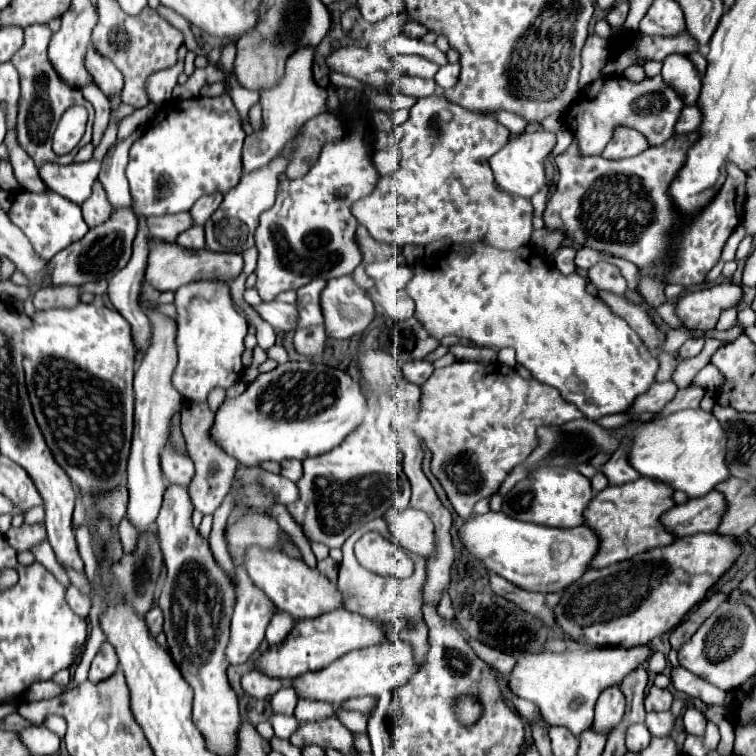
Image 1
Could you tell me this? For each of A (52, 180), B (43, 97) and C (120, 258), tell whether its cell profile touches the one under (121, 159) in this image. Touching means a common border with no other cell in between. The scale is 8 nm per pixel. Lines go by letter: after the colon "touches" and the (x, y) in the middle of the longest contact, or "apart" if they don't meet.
A: touches (99, 170)
B: apart
C: touches (121, 209)

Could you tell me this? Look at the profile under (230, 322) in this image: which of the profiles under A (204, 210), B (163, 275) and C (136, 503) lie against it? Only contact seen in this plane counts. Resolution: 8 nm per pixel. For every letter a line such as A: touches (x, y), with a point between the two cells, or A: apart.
A: apart
B: touches (201, 279)
C: touches (176, 363)

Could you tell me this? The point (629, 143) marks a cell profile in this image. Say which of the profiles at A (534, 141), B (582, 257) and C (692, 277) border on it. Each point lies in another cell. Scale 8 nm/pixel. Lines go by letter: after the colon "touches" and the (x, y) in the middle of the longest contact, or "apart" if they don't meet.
A: apart
B: apart
C: touches (624, 157)

